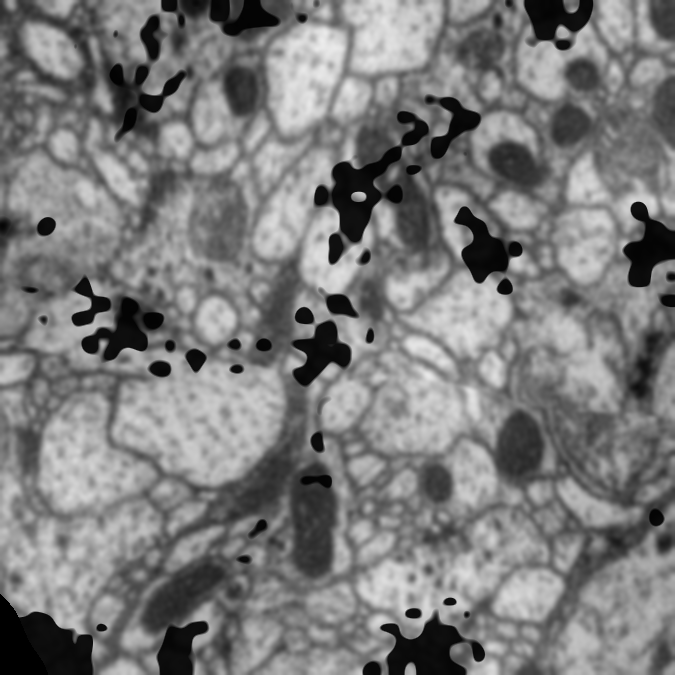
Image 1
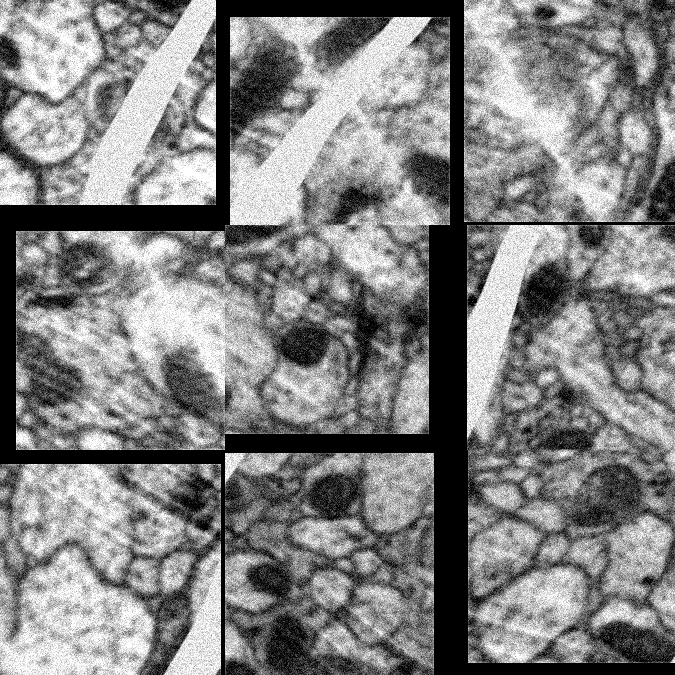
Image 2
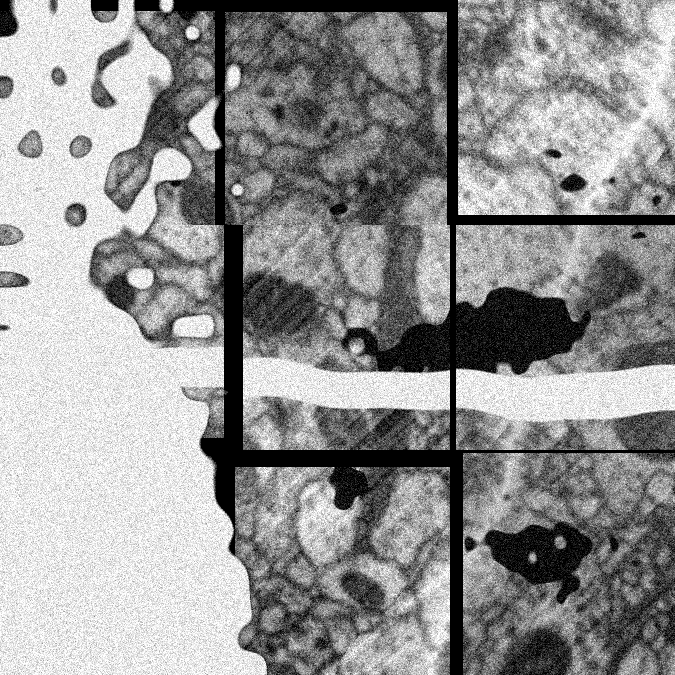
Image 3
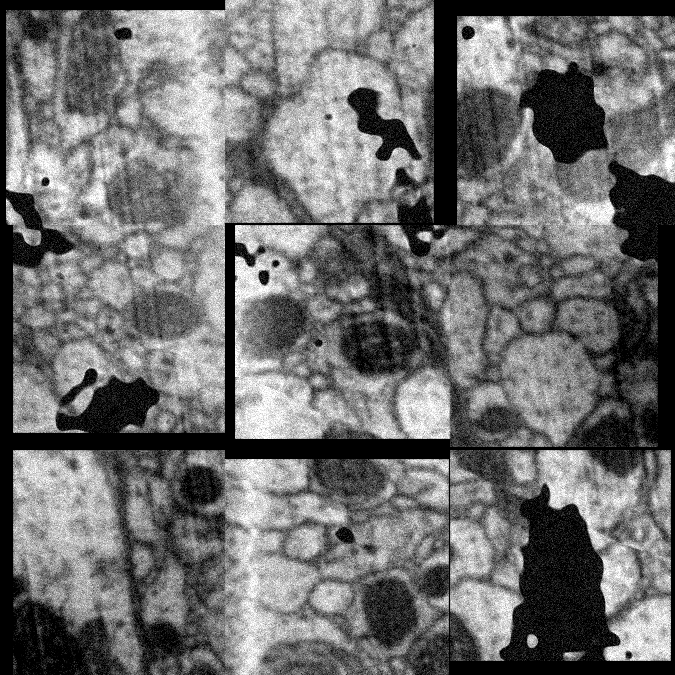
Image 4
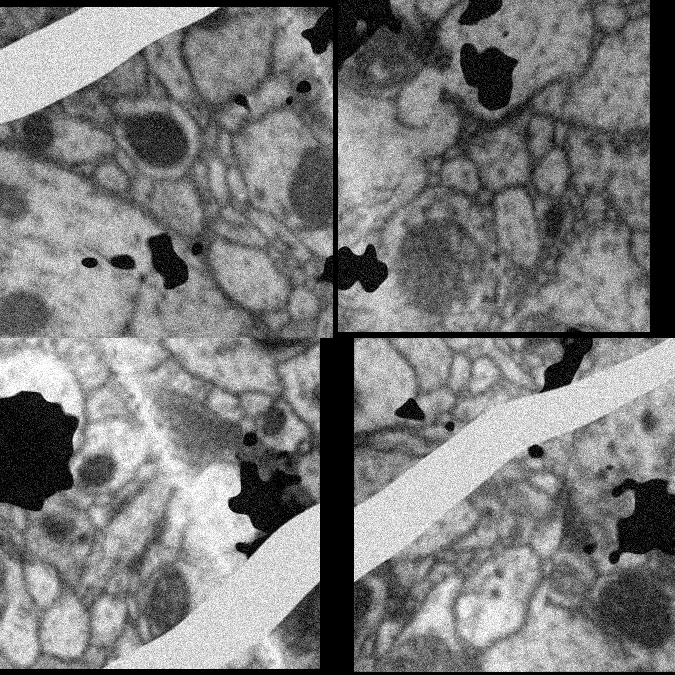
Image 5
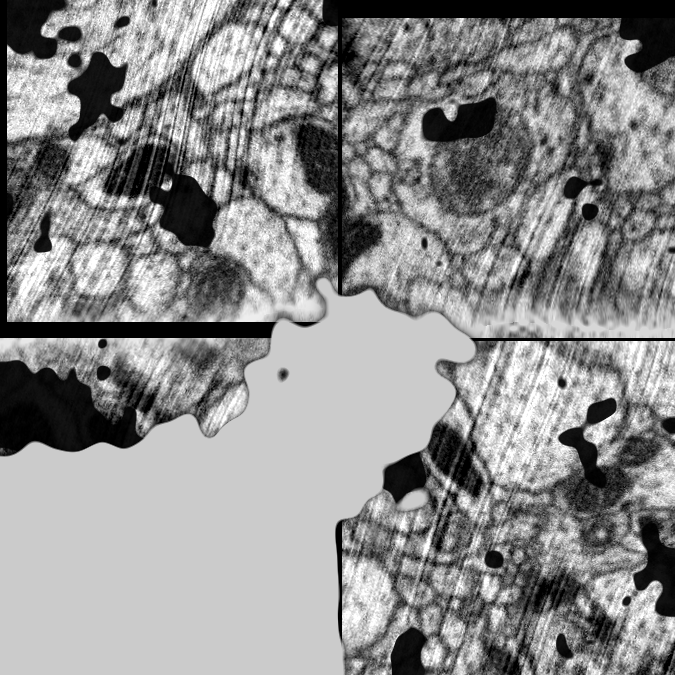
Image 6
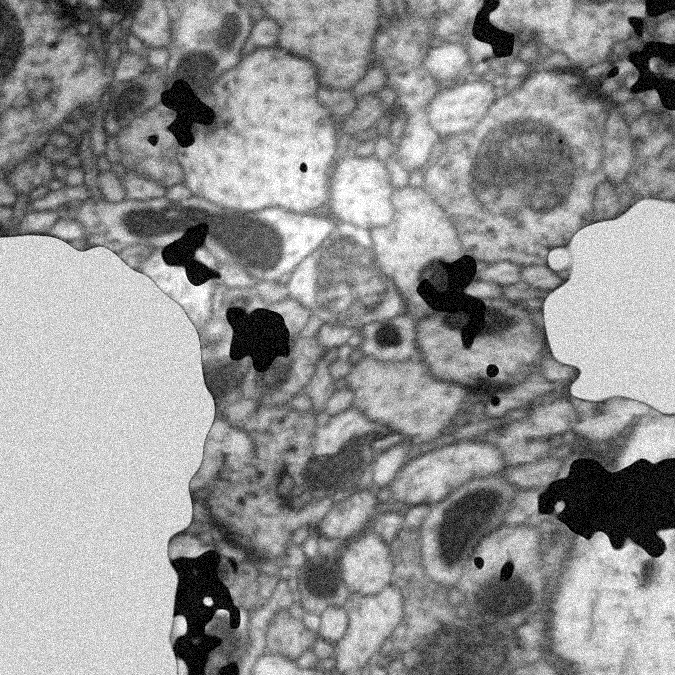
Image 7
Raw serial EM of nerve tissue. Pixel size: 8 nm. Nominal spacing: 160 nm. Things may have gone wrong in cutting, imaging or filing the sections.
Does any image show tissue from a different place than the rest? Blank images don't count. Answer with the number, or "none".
none

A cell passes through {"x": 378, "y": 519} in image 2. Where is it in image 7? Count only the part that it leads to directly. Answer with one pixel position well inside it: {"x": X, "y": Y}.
{"x": 402, "y": 392}

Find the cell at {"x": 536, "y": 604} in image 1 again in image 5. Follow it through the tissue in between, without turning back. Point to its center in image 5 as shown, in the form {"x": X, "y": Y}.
{"x": 246, "y": 274}

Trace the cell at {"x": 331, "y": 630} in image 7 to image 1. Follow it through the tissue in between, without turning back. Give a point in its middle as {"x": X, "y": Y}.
{"x": 519, "y": 211}

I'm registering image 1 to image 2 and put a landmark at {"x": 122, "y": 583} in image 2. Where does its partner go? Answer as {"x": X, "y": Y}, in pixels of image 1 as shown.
{"x": 161, "y": 471}

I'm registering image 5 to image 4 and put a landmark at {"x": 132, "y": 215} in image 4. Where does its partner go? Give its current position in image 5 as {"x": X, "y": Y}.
{"x": 415, "y": 279}

